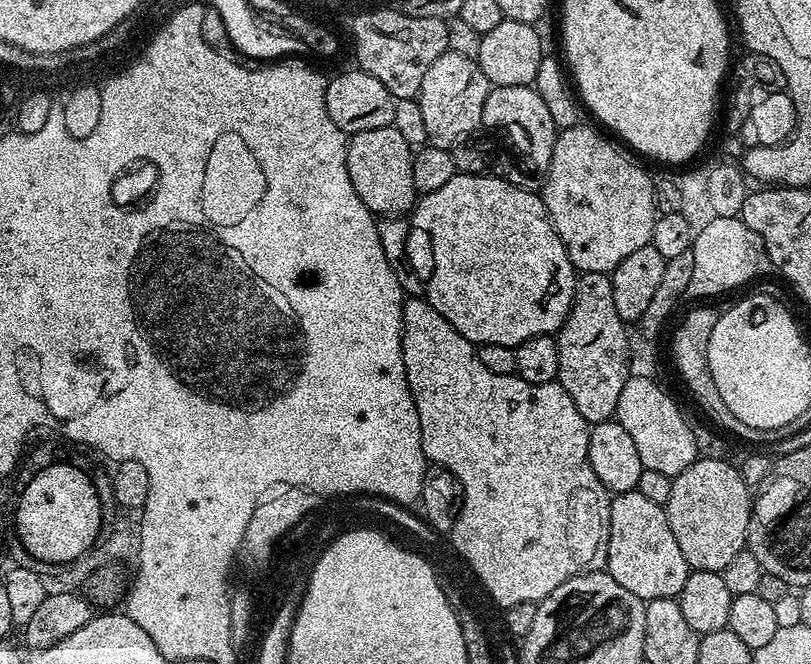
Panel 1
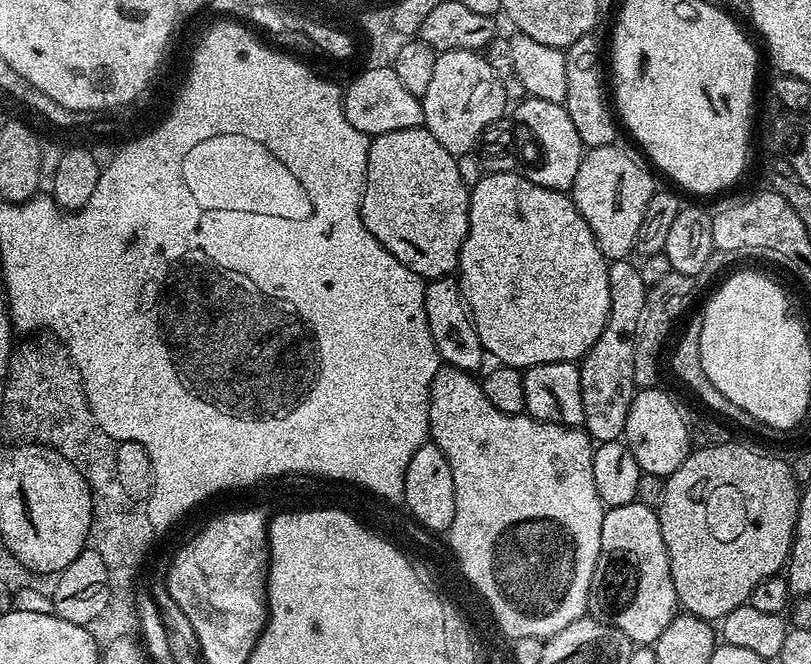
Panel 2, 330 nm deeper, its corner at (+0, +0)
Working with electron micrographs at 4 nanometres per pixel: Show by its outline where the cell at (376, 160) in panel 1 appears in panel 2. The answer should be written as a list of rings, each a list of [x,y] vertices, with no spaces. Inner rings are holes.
[[[427,128],[390,130],[390,134],[371,137],[360,203],[362,222],[385,249],[406,266],[406,270],[418,274],[421,280],[440,280],[444,276],[452,276],[459,269],[462,242],[468,233],[469,191],[470,185],[462,182],[462,174],[458,174],[456,157]]]

